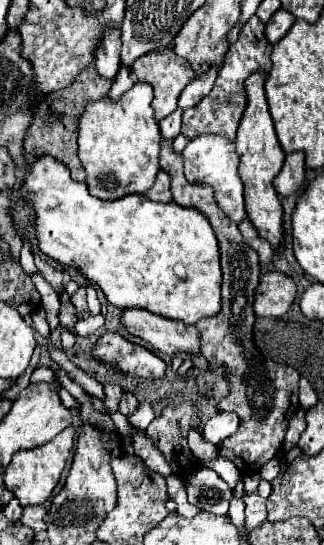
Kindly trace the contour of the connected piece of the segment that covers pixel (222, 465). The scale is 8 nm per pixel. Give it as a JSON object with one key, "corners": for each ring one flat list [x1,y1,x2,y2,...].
{"corners":[[218,458,216,462,212,462,212,464,206,464,206,462,202,462,202,460,198,460,198,464,200,466,210,466,212,470,216,470,232,488,236,488,238,486,238,482,242,480,242,472,238,470,238,466,232,462,232,460,226,460,226,458]]}

